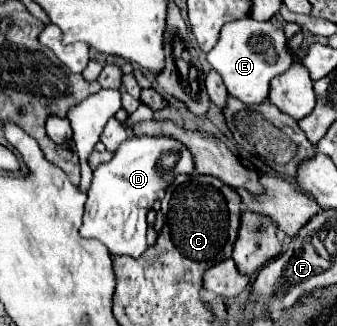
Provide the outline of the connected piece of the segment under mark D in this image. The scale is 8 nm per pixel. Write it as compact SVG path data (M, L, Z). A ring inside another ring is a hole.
M132 137L126 139L114 153L112 161L102 163L94 169L92 187L88 191L84 223L80 235L86 239L98 239L108 247L112 255L128 255L132 259L140 257L146 245L146 215L152 205L160 199L160 193L168 189L176 175L194 173L192 155L188 149L168 137ZM164 153L176 155L176 165L170 171L160 171L160 159Z

